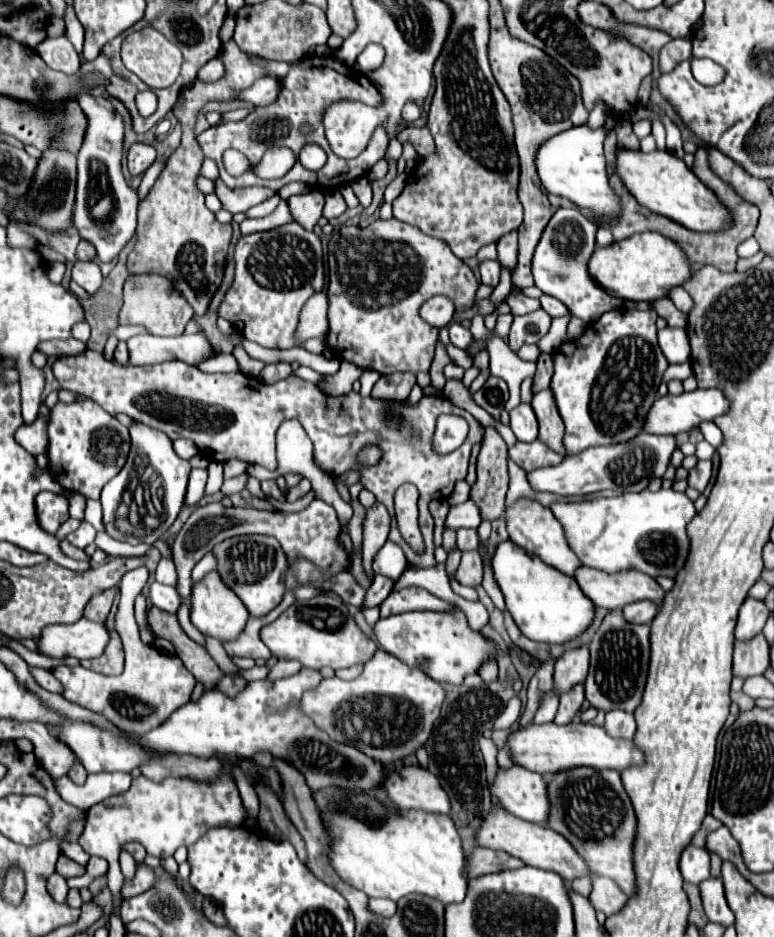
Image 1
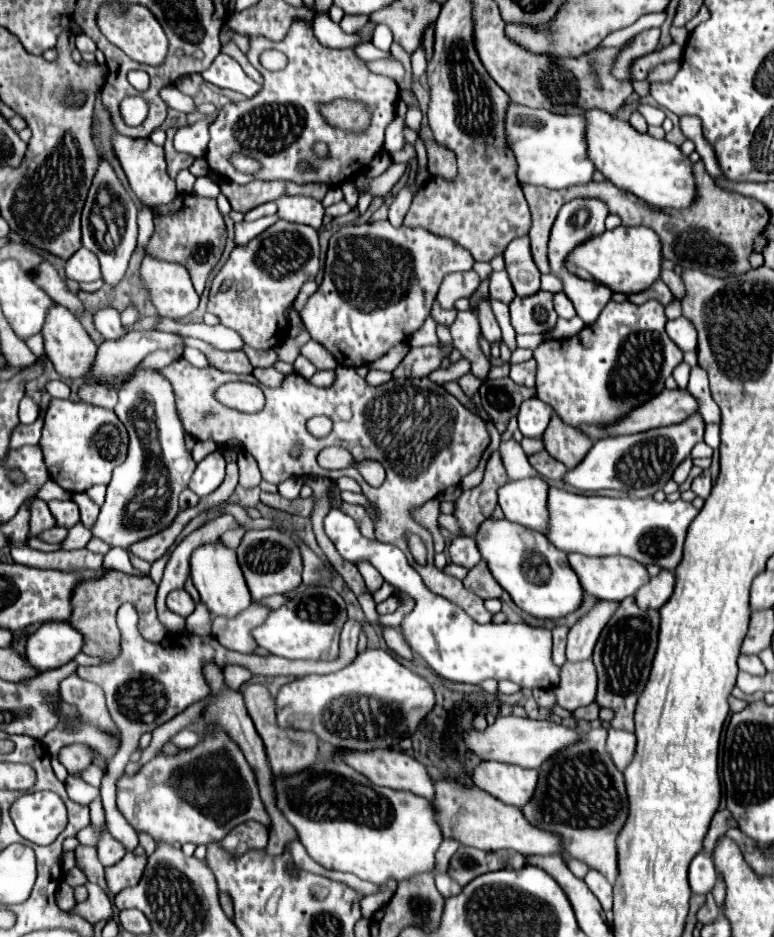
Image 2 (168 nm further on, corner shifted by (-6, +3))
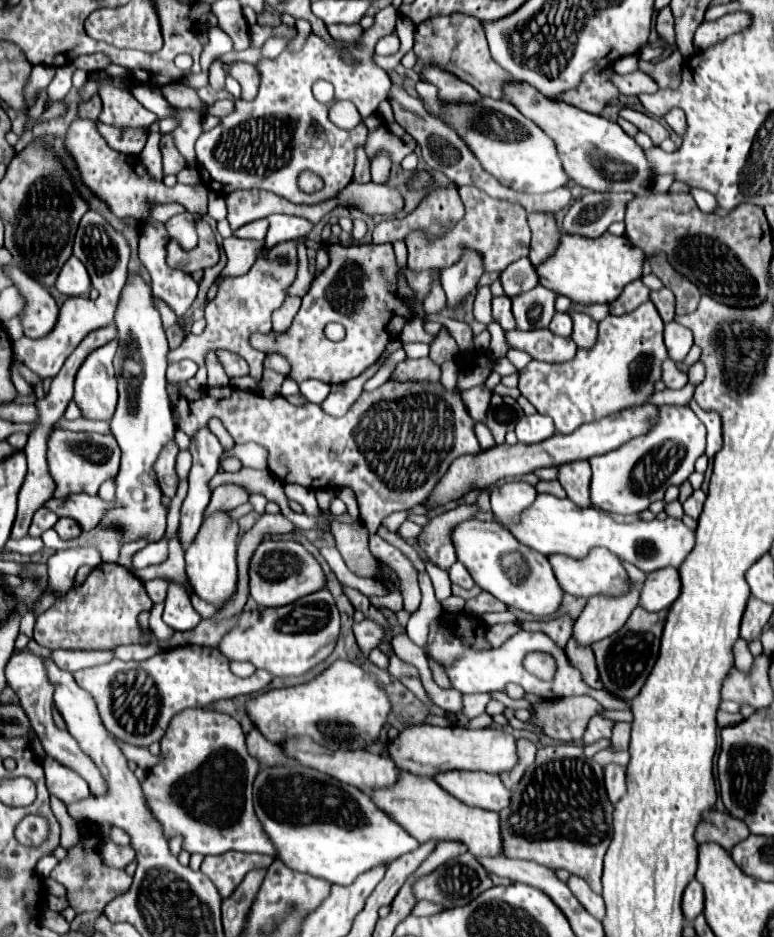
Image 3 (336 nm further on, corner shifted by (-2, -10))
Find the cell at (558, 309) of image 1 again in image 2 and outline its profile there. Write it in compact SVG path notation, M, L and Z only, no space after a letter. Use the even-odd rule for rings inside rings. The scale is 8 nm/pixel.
M564 292L554 294L554 308L560 318L574 318L576 316L576 310L572 308L572 302L568 300L568 296L564 296Z

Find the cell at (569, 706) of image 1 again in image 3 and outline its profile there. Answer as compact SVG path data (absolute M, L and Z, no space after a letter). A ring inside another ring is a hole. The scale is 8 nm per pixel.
M572 637L568 643L566 643L566 653L568 653L568 659L572 661L572 665L576 665L576 669L582 671L582 677L584 681L594 687L594 689L602 689L602 681L598 677L598 669L596 669L596 661L594 661L594 653L590 647L584 647L584 645L578 645L578 641Z

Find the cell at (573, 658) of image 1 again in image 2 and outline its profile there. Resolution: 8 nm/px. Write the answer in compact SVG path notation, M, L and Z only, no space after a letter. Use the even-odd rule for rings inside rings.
M598 600L598 604L570 628L568 648L566 648L566 658L570 662L584 662L584 660L592 658L594 644L596 644L602 628L606 626L606 622L614 614L616 606L618 604Z

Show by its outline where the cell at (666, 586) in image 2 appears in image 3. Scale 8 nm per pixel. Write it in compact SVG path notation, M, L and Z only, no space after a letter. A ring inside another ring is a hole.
M660 569L656 573L648 573L644 587L640 591L640 607L648 611L660 611L670 607L682 589L678 569Z

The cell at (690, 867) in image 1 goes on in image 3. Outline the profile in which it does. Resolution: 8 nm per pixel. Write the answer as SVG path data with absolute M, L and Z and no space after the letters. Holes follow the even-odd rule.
M694 879L688 883L684 897L682 897L682 913L686 921L694 921L700 913L704 911L704 889L702 885Z

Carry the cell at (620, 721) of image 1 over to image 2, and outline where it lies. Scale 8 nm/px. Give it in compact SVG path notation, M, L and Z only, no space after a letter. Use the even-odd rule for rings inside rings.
M610 728L610 730L608 730L606 748L608 748L612 760L616 762L616 766L618 766L620 770L624 770L624 768L630 764L632 756L634 756L636 734L634 734L634 732L628 732L628 730Z

